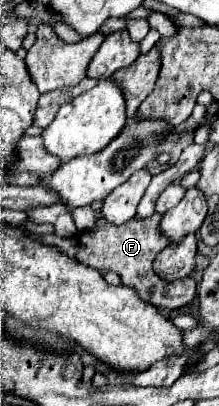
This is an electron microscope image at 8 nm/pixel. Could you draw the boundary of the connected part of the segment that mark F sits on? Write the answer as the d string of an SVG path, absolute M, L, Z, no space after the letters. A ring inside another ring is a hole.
M103 203L91 205L91 209L97 215L97 225L93 231L77 233L75 237L71 237L71 243L69 243L69 239L57 239L55 235L39 235L39 241L47 243L47 245L57 245L69 257L75 257L87 265L91 263L91 267L99 269L101 273L105 273L105 269L117 271L125 285L135 287L139 291L141 299L155 303L157 307L171 311L171 309L191 303L195 299L195 291L197 291L197 287L195 287L197 283L191 277L167 283L165 279L159 279L151 267L157 251L161 251L167 245L167 237L161 235L161 231L159 231L159 221L163 215L153 213L151 217L145 217L145 219L135 217L123 225L113 225L113 223L107 223L107 219L103 219L103 213L99 211L99 207L103 207Z

